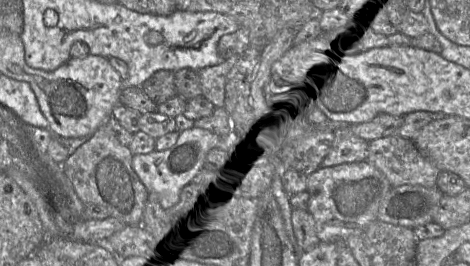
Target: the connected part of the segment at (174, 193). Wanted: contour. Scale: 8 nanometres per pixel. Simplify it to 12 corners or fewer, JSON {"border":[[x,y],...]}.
{"border":[[193,127],[168,150],[134,155],[151,197],[170,212],[226,142]]}

